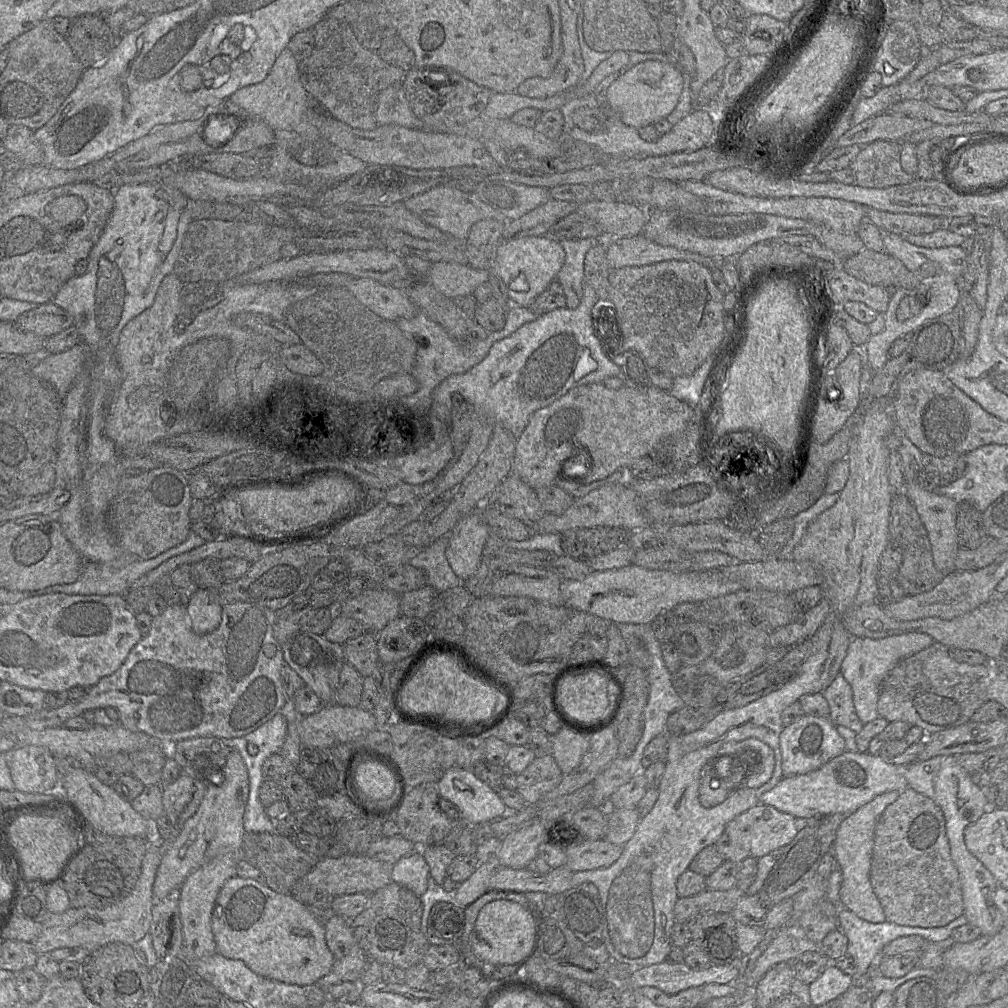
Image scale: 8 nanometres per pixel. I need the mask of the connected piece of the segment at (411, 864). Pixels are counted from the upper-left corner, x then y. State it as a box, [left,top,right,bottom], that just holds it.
[392,849,429,896]

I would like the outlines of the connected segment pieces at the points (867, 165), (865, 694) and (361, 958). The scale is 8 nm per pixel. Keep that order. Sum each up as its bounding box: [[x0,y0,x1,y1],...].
[[850,140,914,188],[840,632,935,724],[316,942,366,990]]

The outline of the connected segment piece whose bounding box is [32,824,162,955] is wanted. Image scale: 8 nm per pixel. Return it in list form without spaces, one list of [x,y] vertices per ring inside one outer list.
[[[152,824],[152,834],[150,834],[150,836],[148,837],[148,848],[142,861],[141,874],[132,892],[123,900],[104,908],[70,907],[63,913],[49,912],[46,915],[46,919],[42,922],[42,932],[40,936],[34,942],[32,942],[37,954],[40,955],[49,953],[52,950],[62,948],[75,948],[81,949],[83,951],[94,951],[112,942],[121,942],[124,944],[132,945],[141,940],[147,933],[150,932],[152,921],[152,907],[155,903],[153,895],[153,885],[161,859],[162,856],[160,853],[160,838],[153,832]]]

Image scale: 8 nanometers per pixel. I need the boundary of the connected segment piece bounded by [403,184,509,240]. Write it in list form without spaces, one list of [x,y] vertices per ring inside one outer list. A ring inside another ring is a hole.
[[[449,184],[437,185],[403,203],[427,224],[462,240],[467,239],[472,226],[480,220],[494,219],[505,224],[509,222],[501,212],[483,202],[474,192],[464,192]]]

